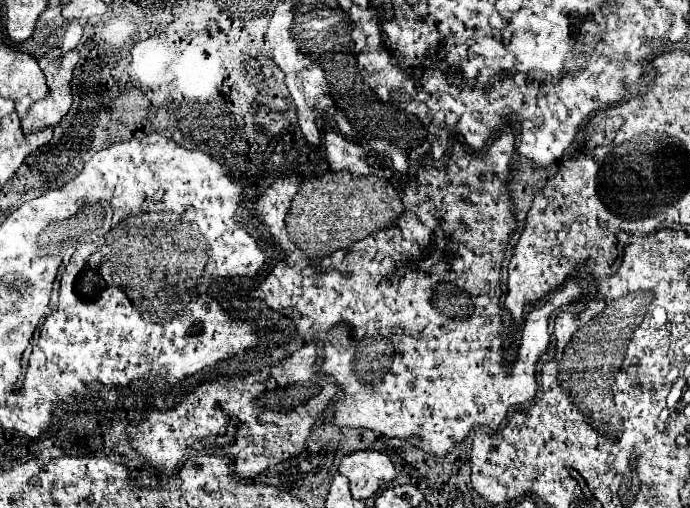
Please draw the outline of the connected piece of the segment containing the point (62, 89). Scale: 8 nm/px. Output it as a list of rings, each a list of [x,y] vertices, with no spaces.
[[[60,46],[50,48],[40,58],[40,68],[46,76],[48,94],[40,102],[36,102],[36,106],[32,106],[28,114],[22,118],[24,132],[56,126],[62,120],[62,116],[66,116],[72,104],[70,80],[76,64],[78,60],[66,60],[66,54],[60,52]]]

